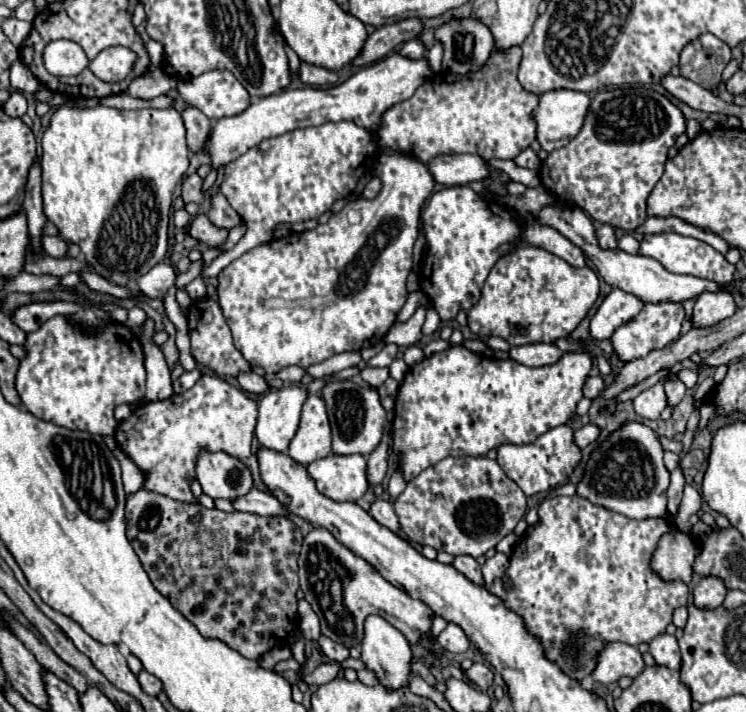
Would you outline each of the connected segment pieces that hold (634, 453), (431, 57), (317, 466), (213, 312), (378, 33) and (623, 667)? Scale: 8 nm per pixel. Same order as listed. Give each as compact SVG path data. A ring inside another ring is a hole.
M625 422L617 430L613 430L589 456L585 464L583 478L577 484L577 496L589 500L595 506L619 512L633 520L645 520L645 518L665 518L667 516L667 486L669 486L669 472L663 464L663 446L659 444L655 432L641 424L641 422Z
M437 42L429 52L427 52L427 60L429 60L429 68L433 74L437 74L441 70L441 56L443 56L443 46Z
M325 456L307 466L309 476L317 482L317 490L337 502L355 502L367 488L367 456Z
M201 300L191 304L191 308L187 310L187 318L189 318L189 336L191 336L191 354L193 358L201 364L211 368L213 372L221 374L221 376L237 376L241 372L249 370L247 360L241 356L241 352L233 346L233 338L231 338L231 330L225 322L225 316L219 308L219 304L215 300Z
M417 18L401 20L395 24L387 24L377 28L365 42L361 54L353 60L353 66L369 66L381 58L385 58L397 44L413 40L419 36L423 24Z
M611 642L607 648L603 648L603 652L599 652L599 664L595 666L595 672L591 672L591 678L601 684L611 684L621 676L635 678L643 668L645 662L635 646Z

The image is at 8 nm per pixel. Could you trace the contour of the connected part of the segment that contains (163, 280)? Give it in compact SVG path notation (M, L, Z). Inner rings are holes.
M159 262L155 268L151 268L147 274L143 274L137 284L139 290L145 292L151 298L163 298L167 294L167 290L175 284L175 270L171 264L167 262Z

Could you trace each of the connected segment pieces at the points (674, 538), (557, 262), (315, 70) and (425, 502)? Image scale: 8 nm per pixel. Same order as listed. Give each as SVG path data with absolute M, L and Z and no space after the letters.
M671 524L673 530L663 534L653 556L651 556L651 570L667 582L679 580L689 584L693 578L693 560L695 554L699 552L695 542L691 540L689 534L681 532Z
M519 246L491 268L479 302L467 312L475 336L499 336L511 346L555 342L569 336L599 296L599 280L591 268L575 268L563 258L535 246Z
M301 62L297 76L303 84L309 84L309 86L333 86L337 82L337 74L333 70L311 66L307 62Z
M445 458L413 478L393 502L401 530L411 542L433 546L451 556L483 556L489 548L513 532L527 512L527 496L505 476L501 466L489 458Z

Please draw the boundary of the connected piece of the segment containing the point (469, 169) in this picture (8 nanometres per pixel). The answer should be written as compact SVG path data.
M439 154L427 164L435 182L443 186L461 186L487 176L487 164L475 154Z

